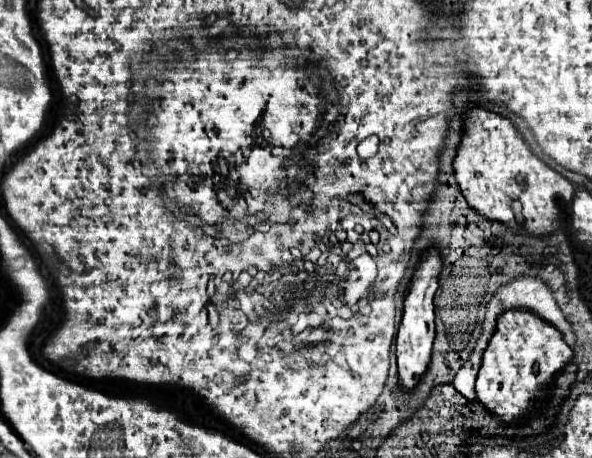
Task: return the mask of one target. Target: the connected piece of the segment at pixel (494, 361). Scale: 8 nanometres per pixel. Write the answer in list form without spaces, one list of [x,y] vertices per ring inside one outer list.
[[[524,310],[504,312],[498,320],[498,328],[496,328],[486,352],[484,352],[484,358],[482,358],[482,366],[480,366],[478,380],[476,380],[478,402],[490,414],[494,414],[496,418],[500,418],[506,424],[520,422],[532,410],[540,408],[540,402],[544,400],[544,392],[548,388],[552,388],[556,374],[560,374],[568,366],[572,356],[574,356],[574,352],[564,344],[562,334],[554,326],[550,326],[548,322],[540,322],[540,318],[536,314],[530,314]]]

